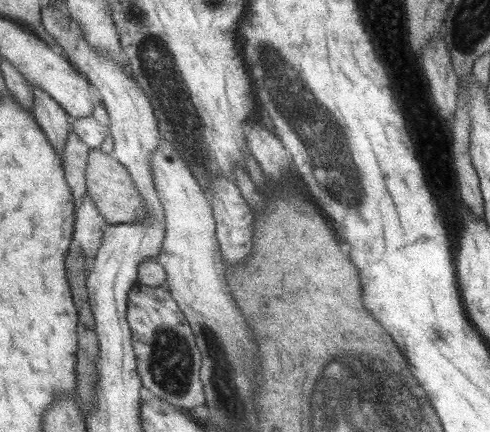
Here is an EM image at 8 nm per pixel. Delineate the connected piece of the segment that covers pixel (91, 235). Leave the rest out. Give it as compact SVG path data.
M85 191L84 204L77 214L75 240L80 243L86 261L94 263L105 228L109 224Z

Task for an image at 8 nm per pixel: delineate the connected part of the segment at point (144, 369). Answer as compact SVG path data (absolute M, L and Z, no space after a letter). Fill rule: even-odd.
M136 282L127 297L127 319L143 386L153 392L156 398L180 408L204 405L205 394L199 375L201 354L193 330L169 289Z

